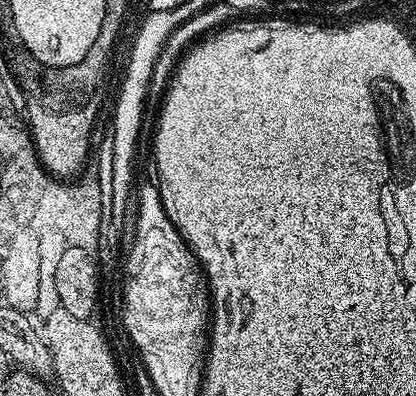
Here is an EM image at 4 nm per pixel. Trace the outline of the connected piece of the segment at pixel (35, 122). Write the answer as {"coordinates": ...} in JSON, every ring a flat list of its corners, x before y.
{"coordinates":[[31,91,25,93,27,128,33,140,36,158,44,166,46,172,54,177,72,178,72,173,80,174,86,168,84,165,89,157,89,144,93,141,93,124,97,121,96,104,98,102,90,99,84,105,75,105,64,111,58,111,46,104,44,100,41,101,37,101,36,95]]}

